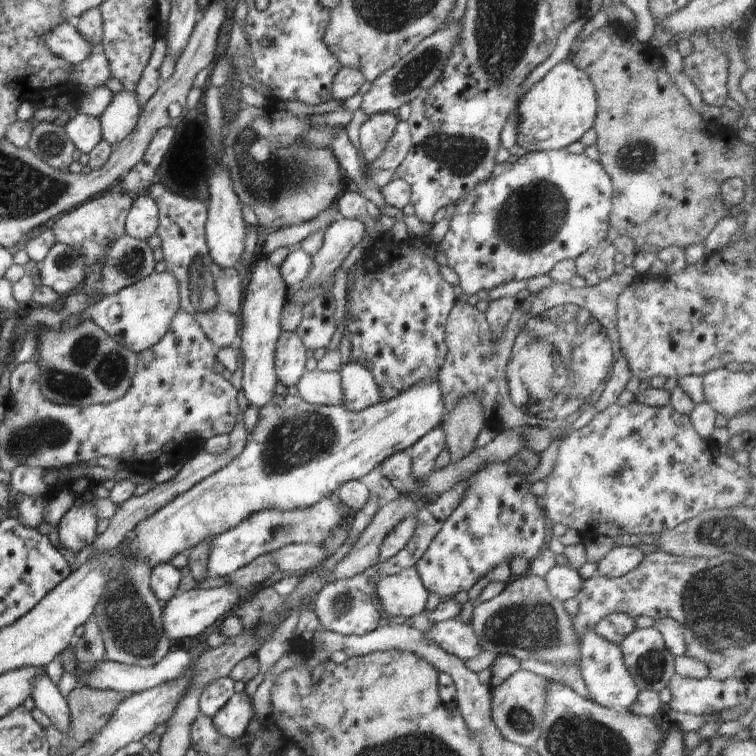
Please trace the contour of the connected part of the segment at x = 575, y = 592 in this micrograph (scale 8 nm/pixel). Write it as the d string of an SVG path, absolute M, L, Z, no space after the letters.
M568 564L556 565L545 577L549 594L564 603L566 600L578 597L580 590L583 589L584 578L579 572L570 568Z

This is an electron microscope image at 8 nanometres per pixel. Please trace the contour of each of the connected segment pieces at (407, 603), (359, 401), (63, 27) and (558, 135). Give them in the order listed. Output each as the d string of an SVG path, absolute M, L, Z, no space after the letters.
M415 567L406 568L400 574L382 576L376 582L376 594L383 611L397 621L422 614L430 596Z
M349 360L339 372L342 376L341 406L350 412L359 412L384 401L374 374L356 360Z
M62 22L51 32L44 34L48 50L71 65L79 64L94 52L94 46L84 40L74 27L73 22Z
M572 61L556 64L550 72L534 84L528 92L524 92L517 106L519 115L518 143L522 145L523 151L561 150L580 141L583 134L593 128L598 112L597 95L590 78L577 68Z

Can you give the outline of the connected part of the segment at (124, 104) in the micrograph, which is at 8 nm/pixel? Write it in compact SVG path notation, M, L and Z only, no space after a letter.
M123 89L114 94L112 102L99 117L102 139L111 146L117 146L136 128L141 114L136 92Z

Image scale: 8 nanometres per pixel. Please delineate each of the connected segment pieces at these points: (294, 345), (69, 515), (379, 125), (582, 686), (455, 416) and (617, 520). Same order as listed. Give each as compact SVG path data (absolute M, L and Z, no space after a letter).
M282 331L275 347L277 380L286 388L296 386L306 372L307 349L295 332Z
M77 496L72 508L66 512L58 524L58 546L70 550L77 555L83 548L92 544L97 538L96 508L83 503L83 496Z
M384 112L368 118L362 126L360 126L360 149L362 159L365 165L372 164L374 160L380 158L380 154L384 154L384 148L388 144L388 140L394 136L396 126L400 122L397 112Z
M528 658L528 660L520 661L520 669L526 668L526 671L534 672L547 680L554 680L554 682L560 682L568 688L572 688L575 692L578 692L582 698L590 698L590 692L586 688L586 684L580 675L579 666L556 666L556 664L548 664L536 658Z
M468 394L460 398L456 406L450 410L448 418L441 425L445 433L445 445L448 446L451 462L463 460L464 456L473 452L478 434L486 425L484 408L480 404L478 394Z
M636 401L628 404L628 406L618 406L618 404L614 403L604 411L596 414L584 428L573 431L570 435L566 435L561 439L556 464L554 464L554 468L552 468L552 472L548 474L548 477L543 479L544 484L546 484L546 492L544 492L544 496L541 496L540 503L548 519L552 520L556 525L563 524L568 529L577 530L587 541L596 539L600 534L611 538L626 534L660 534L660 532L672 531L676 526L699 516L704 510L714 508L730 509L740 506L750 493L748 482L752 477L752 471L748 466L742 466L727 453L720 452L717 443L711 437L702 438L691 426L689 416L678 414L670 403L661 408L638 404Z

